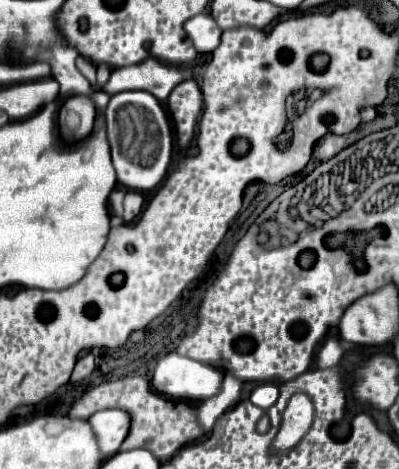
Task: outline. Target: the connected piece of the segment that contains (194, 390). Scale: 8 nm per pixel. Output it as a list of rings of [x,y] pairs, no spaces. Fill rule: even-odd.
[[[168,353],[162,357],[156,365],[154,377],[156,389],[160,393],[192,401],[214,397],[220,391],[224,379],[224,375],[212,365],[188,359],[178,353]]]

